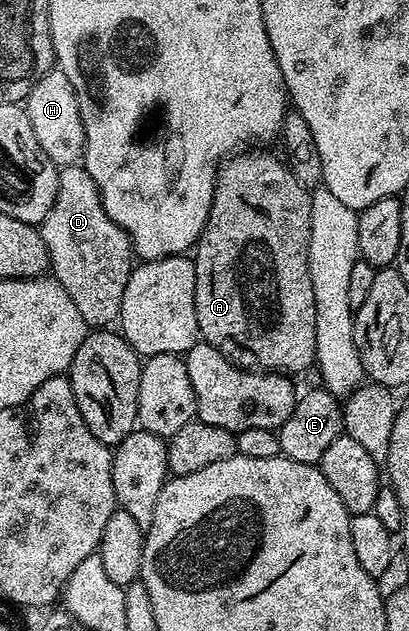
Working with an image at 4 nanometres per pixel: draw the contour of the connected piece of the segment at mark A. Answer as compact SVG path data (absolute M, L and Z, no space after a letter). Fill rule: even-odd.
M247 149L236 153L219 168L219 176L215 178L213 205L209 209L209 217L205 221L205 229L199 235L199 242L193 248L195 260L195 308L197 309L197 325L202 342L211 343L227 356L236 367L274 371L276 373L292 373L303 371L315 363L317 349L317 305L313 297L313 281L309 273L309 233L311 232L311 191L303 186L297 177L293 177L291 168L282 158L270 155L267 149Z

